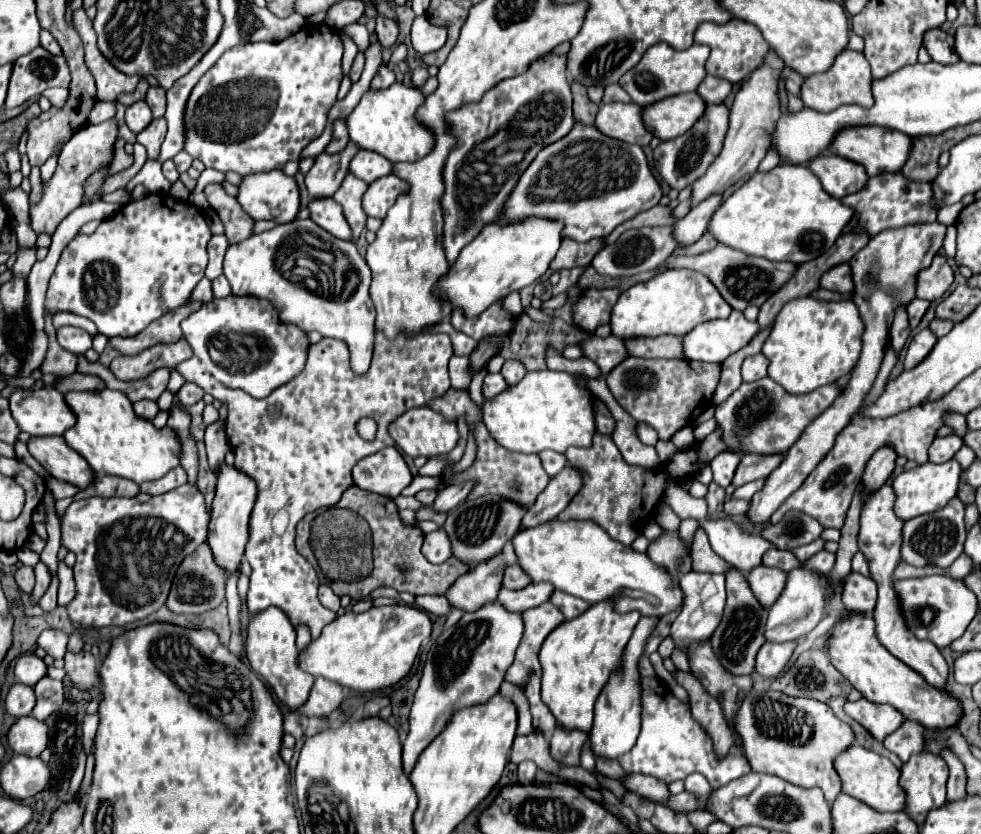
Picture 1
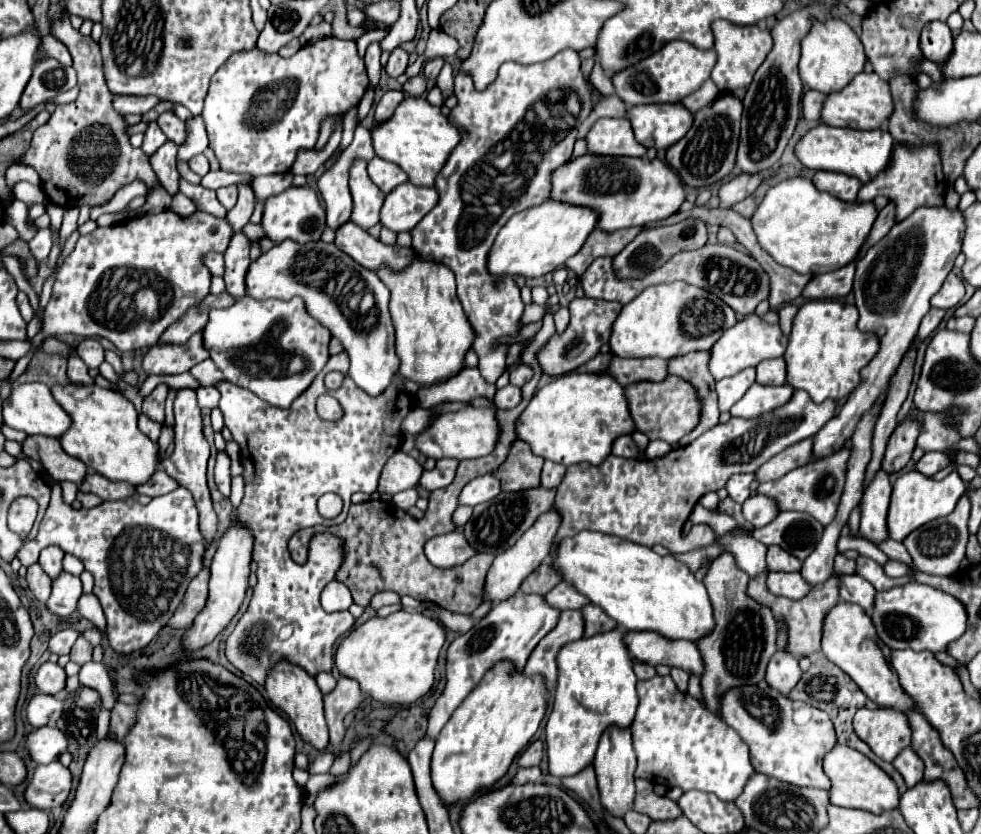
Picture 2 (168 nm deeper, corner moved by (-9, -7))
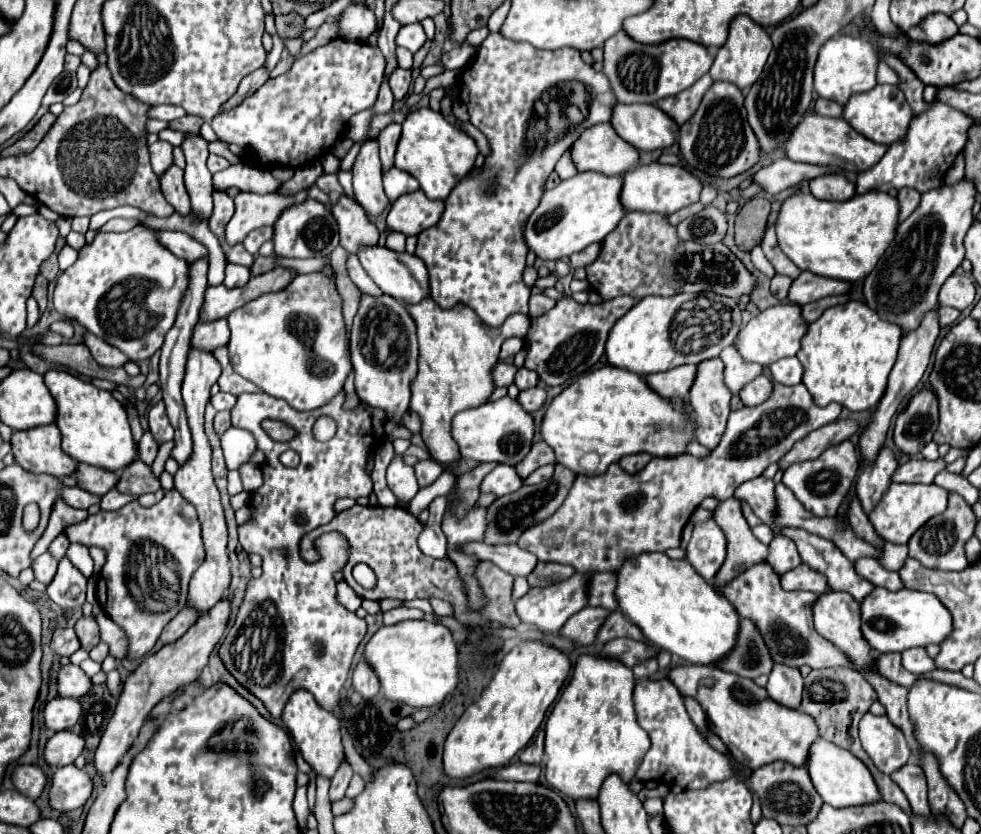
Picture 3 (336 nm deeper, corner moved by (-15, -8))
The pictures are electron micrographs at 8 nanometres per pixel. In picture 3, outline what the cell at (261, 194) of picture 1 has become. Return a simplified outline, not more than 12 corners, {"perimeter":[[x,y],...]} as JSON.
{"perimeter":[[311,198],[273,224],[275,252],[329,258],[337,222]]}

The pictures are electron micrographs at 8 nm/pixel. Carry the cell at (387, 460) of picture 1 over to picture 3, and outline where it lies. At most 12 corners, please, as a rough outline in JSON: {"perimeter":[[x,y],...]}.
{"perimeter":[[395,454],[387,484],[401,504],[419,490],[413,466]]}

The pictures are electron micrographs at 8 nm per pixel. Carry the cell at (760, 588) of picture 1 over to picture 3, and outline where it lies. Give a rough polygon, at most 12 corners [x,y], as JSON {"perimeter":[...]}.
{"perimeter":[[801,564],[781,576],[783,590],[823,594],[827,580]]}

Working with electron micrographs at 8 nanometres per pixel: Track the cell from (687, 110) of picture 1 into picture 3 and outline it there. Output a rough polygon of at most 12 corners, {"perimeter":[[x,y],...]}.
{"perimeter":[[615,104],[611,124],[641,152],[669,148],[679,124],[653,104]]}

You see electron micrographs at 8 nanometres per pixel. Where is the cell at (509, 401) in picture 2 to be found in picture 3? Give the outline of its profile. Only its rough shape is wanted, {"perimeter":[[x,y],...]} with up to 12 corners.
{"perimeter":[[543,388],[521,390],[517,396],[527,412],[541,408]]}

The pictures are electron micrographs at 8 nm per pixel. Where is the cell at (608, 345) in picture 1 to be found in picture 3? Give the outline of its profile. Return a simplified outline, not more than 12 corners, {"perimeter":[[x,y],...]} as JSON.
{"perimeter":[[677,366],[647,374],[659,396],[685,396],[695,380],[695,366]]}

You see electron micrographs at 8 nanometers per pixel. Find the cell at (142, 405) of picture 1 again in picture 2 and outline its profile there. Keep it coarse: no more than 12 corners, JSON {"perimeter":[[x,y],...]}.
{"perimeter":[[139,415],[139,429],[153,441],[161,435],[161,425],[147,415]]}

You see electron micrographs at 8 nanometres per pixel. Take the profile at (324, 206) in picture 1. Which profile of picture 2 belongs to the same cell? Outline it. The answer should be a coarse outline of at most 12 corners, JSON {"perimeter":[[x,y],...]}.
{"perimeter":[[351,221],[335,245],[361,267],[403,271],[411,249],[385,245]]}

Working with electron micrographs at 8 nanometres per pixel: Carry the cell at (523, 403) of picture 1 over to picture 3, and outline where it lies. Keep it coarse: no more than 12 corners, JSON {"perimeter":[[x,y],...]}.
{"perimeter":[[601,366],[549,402],[541,438],[577,475],[695,430],[643,376]]}

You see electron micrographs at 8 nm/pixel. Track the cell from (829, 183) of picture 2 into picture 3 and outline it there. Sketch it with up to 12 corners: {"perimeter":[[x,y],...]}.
{"perimeter":[[845,174],[811,180],[821,200],[851,200],[855,182]]}

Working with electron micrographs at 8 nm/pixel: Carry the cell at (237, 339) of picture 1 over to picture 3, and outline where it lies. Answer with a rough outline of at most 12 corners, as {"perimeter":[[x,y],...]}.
{"perimeter":[[319,272],[227,316],[231,366],[295,410],[343,388],[341,296]]}

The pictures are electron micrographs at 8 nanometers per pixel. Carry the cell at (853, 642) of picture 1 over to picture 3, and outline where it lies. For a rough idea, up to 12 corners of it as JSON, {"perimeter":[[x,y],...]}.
{"perimeter":[[825,592],[815,630],[855,666],[877,670],[861,632],[861,608],[847,592]]}

